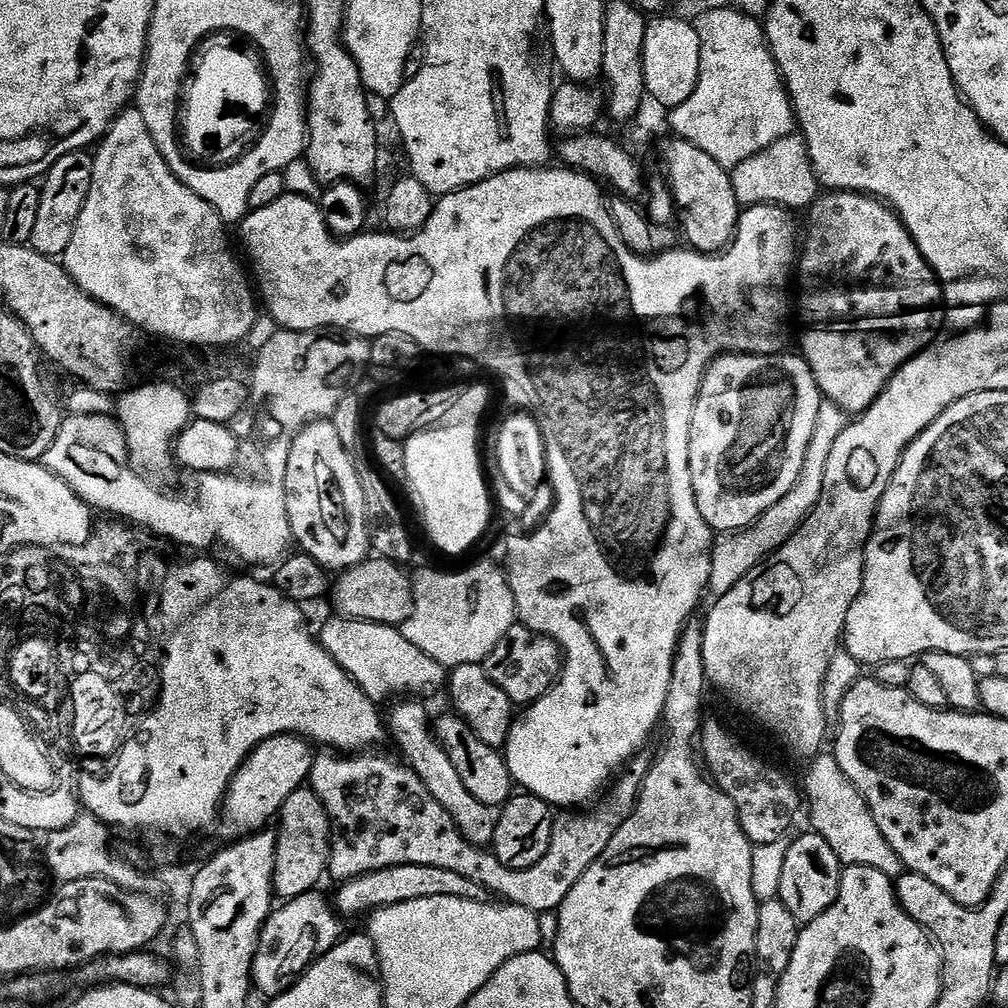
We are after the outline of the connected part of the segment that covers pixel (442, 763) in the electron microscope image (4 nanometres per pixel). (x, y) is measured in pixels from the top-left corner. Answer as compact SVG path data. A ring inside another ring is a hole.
M408 698L391 705L392 713L387 713L386 716L390 740L400 747L399 755L403 763L412 768L414 774L418 774L418 778L422 778L422 786L426 786L426 790L430 790L430 794L438 798L442 810L446 810L446 814L454 818L454 826L458 826L462 838L479 848L488 848L496 833L497 813L490 806L478 802L478 798L474 798L474 794L466 790L462 778L458 778L458 770L454 770L454 762L450 762L450 754L446 754L439 738L436 737L433 717L428 717L427 710L420 704L423 703Z

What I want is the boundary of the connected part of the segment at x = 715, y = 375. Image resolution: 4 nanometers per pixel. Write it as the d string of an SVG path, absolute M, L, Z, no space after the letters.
M745 352L725 354L719 356L706 370L702 378L702 386L698 390L698 398L694 406L694 418L690 426L690 478L694 486L694 498L698 502L698 510L702 510L702 518L712 527L713 533L739 532L741 528L750 527L759 516L766 514L774 502L782 502L786 494L798 482L798 474L802 474L802 466L806 462L806 450L810 446L810 438L814 438L814 422L818 419L818 410L822 403L820 387L804 361L803 355L788 356L777 354L774 356L751 356Z

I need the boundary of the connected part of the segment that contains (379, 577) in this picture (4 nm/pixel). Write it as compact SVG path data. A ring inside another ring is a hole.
M369 558L364 563L341 571L340 581L335 581L330 600L336 603L341 617L350 620L365 620L375 624L403 626L412 613L412 585L410 576L399 564L383 558Z

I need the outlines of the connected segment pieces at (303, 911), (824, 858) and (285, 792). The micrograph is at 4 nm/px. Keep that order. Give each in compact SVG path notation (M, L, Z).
M313 890L287 901L283 906L280 906L284 908L277 907L264 924L252 967L252 983L255 991L261 992L264 998L281 996L283 992L290 990L318 957L325 956L339 940L344 939L346 935L345 921L338 915L335 907L330 903L329 897L327 900L326 897L319 896L318 893L319 891Z
M805 830L800 837L789 843L786 850L786 862L782 862L782 878L780 879L779 900L784 903L786 910L794 914L796 923L803 926L814 922L838 898L840 889L840 874L842 865L838 854L830 850L826 838L822 838L817 832Z
M293 734L275 736L262 742L253 750L243 766L234 774L232 785L224 796L222 811L218 817L218 829L229 841L235 842L253 836L269 827L268 824L280 815L280 807L294 794L305 787L312 769L314 748L309 741Z

